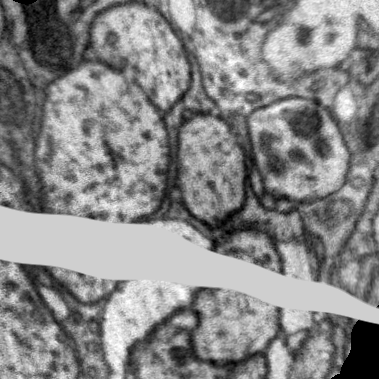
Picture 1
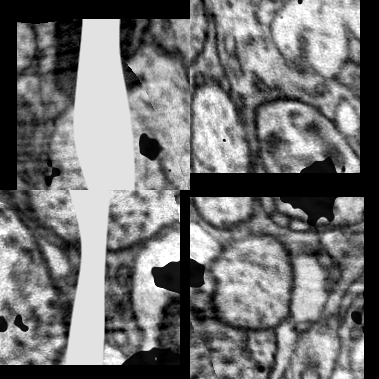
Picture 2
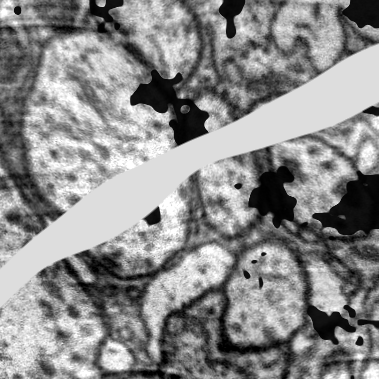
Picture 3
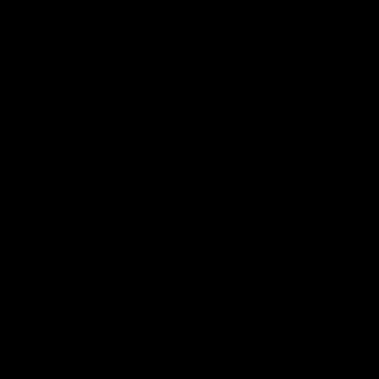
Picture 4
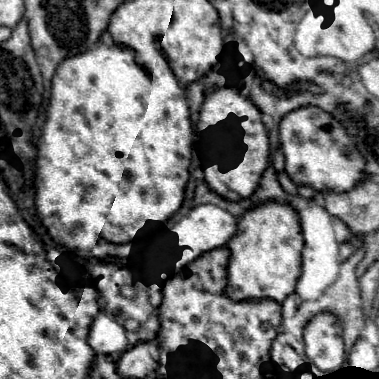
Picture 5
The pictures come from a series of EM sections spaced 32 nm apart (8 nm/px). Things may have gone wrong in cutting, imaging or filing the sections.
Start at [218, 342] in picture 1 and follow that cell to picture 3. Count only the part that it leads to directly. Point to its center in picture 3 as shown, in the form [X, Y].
[264, 308]

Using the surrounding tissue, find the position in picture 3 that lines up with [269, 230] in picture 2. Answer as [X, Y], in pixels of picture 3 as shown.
[280, 237]

